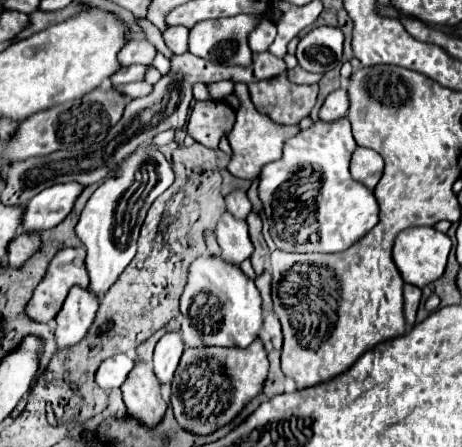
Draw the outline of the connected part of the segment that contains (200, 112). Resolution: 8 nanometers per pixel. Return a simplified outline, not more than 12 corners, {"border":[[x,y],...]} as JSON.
{"border":[[197,102],[187,134],[217,150],[233,126],[225,102]]}

